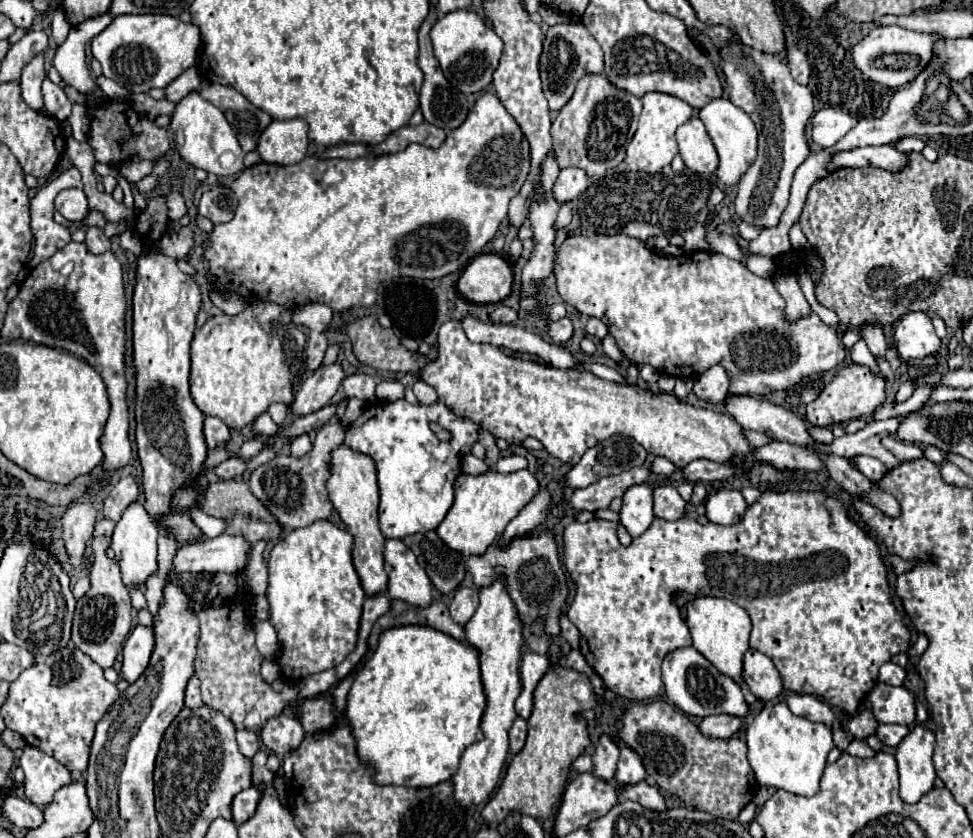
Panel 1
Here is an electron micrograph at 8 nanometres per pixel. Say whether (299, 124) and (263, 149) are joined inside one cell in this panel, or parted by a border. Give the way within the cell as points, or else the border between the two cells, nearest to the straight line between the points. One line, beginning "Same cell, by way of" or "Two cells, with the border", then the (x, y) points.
Same cell, by way of (265, 135)

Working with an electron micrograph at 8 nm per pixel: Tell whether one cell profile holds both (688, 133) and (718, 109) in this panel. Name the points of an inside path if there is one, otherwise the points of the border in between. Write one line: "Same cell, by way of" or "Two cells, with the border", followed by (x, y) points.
Two cells, with the border (696, 115), (705, 124), (706, 131), (709, 133), (717, 149), (719, 168), (717, 168), (716, 174)

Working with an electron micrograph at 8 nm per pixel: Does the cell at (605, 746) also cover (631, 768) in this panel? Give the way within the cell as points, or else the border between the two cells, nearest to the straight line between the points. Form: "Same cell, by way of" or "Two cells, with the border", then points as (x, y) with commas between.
Two cells, with the border (613, 782), (620, 756), (620, 750), (618, 747), (619, 744)

